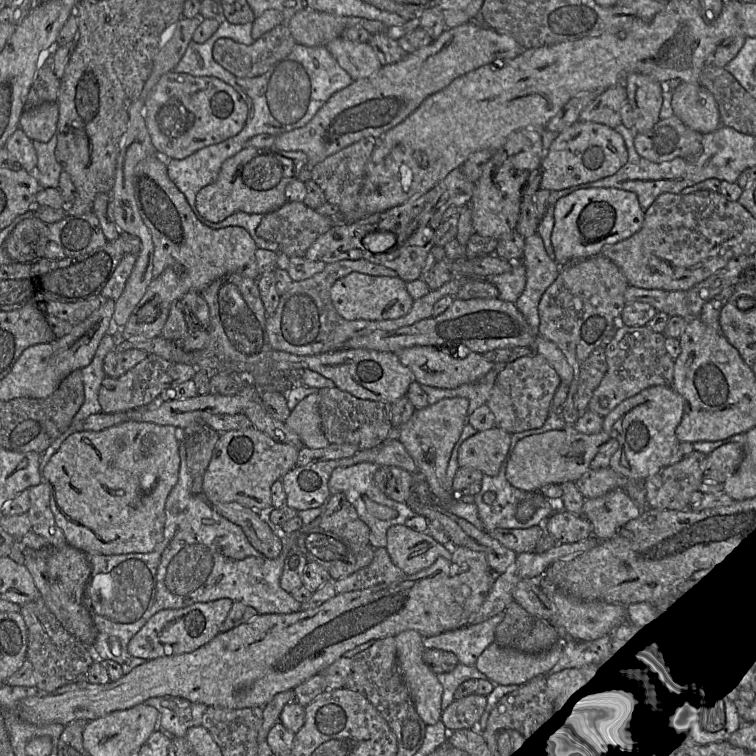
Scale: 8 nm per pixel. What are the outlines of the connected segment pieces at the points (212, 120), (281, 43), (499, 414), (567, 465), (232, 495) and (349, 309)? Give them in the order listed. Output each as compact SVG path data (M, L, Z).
M169 71L162 75L150 92L144 119L158 154L184 159L196 151L233 137L243 128L248 107L239 93L214 76L193 76Z
M280 24L251 45L240 44L229 38L218 39L213 46L213 58L235 76L255 77L289 55L296 44L288 24Z
M540 354L523 356L508 363L498 373L486 404L494 415L495 427L510 434L542 427L560 384L558 373Z
M574 427L523 438L507 458L506 478L513 487L528 492L540 492L548 484L576 482L590 469L592 459L609 438L610 435L603 430L596 434L583 434L575 431Z
M231 430L221 433L203 477L203 497L209 503L236 502L265 513L272 508L271 487L296 467L299 450L280 443L260 430Z
M359 272L339 278L331 287L330 298L338 314L346 320L397 319L411 310L414 301L406 283L398 276L372 276Z

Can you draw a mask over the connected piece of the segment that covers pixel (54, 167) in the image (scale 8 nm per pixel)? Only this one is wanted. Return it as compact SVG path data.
M57 131L48 142L33 140L33 145L38 157L35 175L41 188L58 188L59 186L60 174L63 168L55 156L57 142Z

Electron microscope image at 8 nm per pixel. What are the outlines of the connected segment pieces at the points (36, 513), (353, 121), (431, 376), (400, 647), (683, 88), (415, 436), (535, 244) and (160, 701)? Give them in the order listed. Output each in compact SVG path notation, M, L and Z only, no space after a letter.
M39 483L28 489L30 506L27 512L31 530L45 538L55 548L67 545L65 536L54 520L50 509L50 488L46 483Z
M477 21L446 29L431 44L408 54L399 62L383 65L372 76L354 80L333 94L305 126L277 135L273 147L302 151L313 167L362 138L380 138L405 120L426 98L443 90L458 77L488 64L514 59L523 51L524 48L510 35Z
M413 346L404 348L396 354L401 363L413 372L416 382L436 388L452 389L476 382L495 365L480 353L471 351L466 354L465 351L462 353L457 351L456 354L452 354L448 348L440 346Z
M407 630L395 636L397 662L403 680L410 692L416 711L426 726L437 724L442 717L443 687L437 675L424 663L424 638L416 631Z
M681 81L672 91L671 107L677 118L701 134L722 125L714 96L701 84Z
M467 398L442 399L423 409L415 410L411 418L395 433L417 465L419 474L427 481L434 500L441 507L449 505L454 498L454 490L446 488L446 472L453 448L468 423L468 408Z
M537 232L524 239L522 263L526 268L526 284L515 305L536 336L539 333L540 299L559 275L561 267L547 254L543 240Z
M163 696L147 699L144 703L161 714L159 729L171 738L185 737L189 728L201 726L207 707L184 698Z

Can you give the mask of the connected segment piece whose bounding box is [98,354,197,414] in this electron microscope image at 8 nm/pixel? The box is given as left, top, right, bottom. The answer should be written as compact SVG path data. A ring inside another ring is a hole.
M148 354L144 360L117 379L118 383L113 390L101 386L98 401L103 413L128 412L148 405L166 389L193 379L196 372L197 368L194 366L170 362L156 354Z

